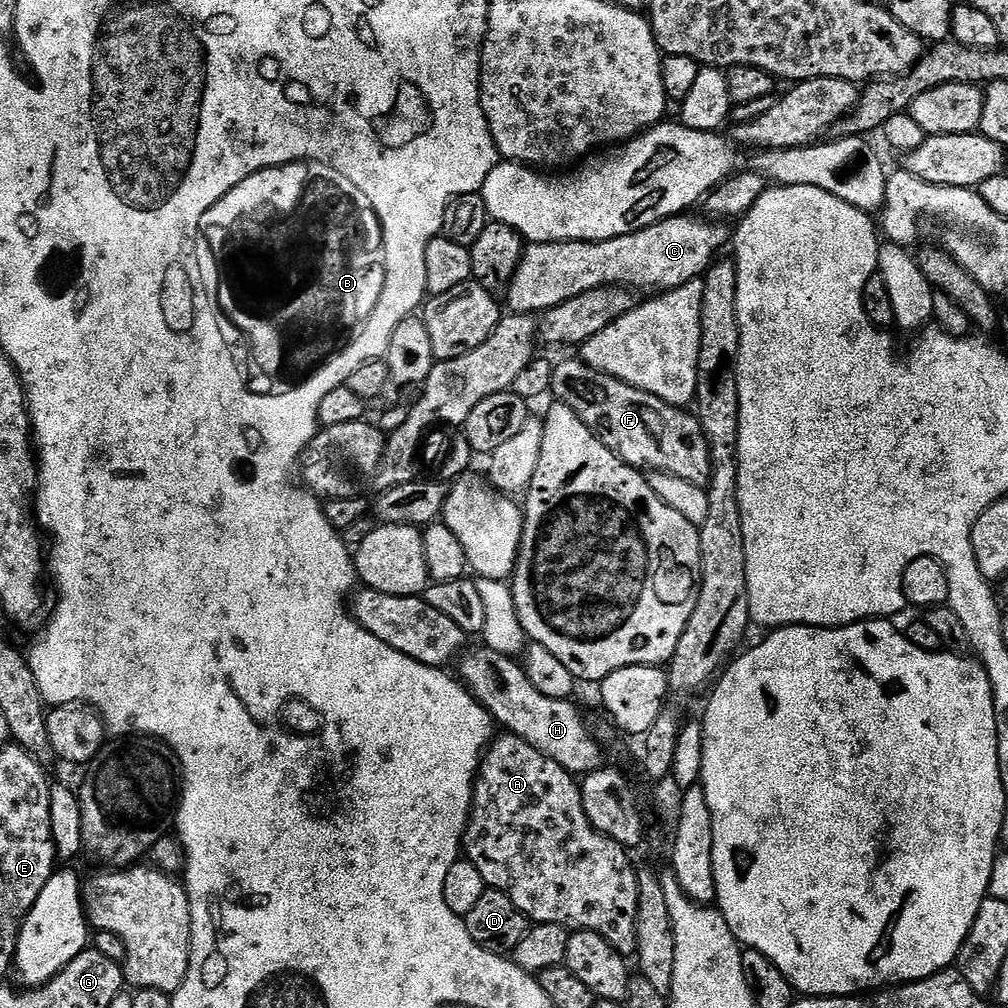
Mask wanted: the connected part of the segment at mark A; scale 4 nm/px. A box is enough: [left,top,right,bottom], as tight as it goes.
[462,734,638,958]

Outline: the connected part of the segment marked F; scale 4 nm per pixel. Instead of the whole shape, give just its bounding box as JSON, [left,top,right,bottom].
[551,358,712,489]

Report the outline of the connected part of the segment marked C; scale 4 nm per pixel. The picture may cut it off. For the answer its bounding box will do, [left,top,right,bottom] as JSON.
[506,214,730,314]

